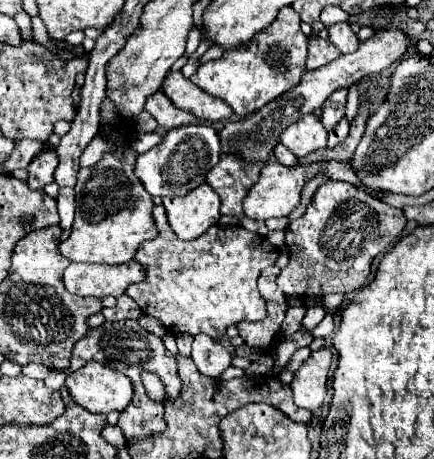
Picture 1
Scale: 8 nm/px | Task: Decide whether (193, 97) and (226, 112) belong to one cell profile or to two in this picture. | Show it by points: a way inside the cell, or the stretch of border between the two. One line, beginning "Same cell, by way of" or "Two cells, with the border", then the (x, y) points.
Same cell, by way of (208, 106)

